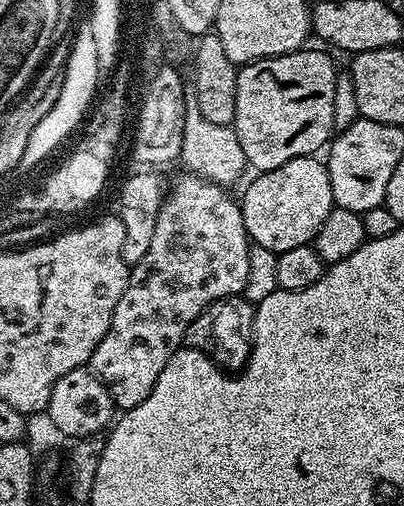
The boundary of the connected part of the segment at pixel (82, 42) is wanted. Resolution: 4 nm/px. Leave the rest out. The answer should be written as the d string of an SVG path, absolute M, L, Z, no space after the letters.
M87 21L81 23L75 29L68 65L65 68L63 88L59 91L59 99L55 99L55 107L51 107L51 111L47 111L43 115L43 119L34 125L30 138L27 140L25 152L21 154L20 168L22 170L33 169L40 163L41 157L37 153L42 153L45 157L51 156L72 135L73 128L77 124L80 126L86 120L87 114L94 104L99 83L98 51L92 24Z

